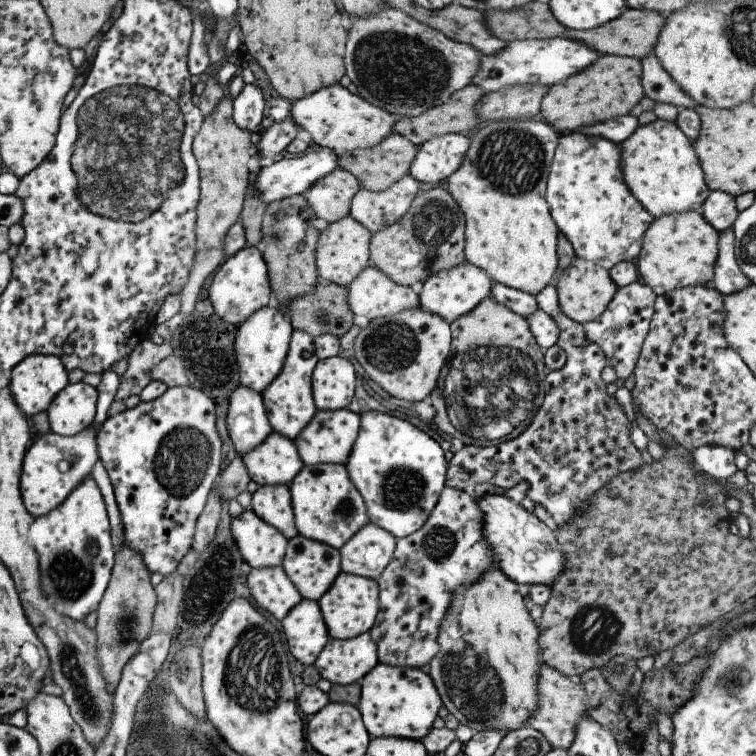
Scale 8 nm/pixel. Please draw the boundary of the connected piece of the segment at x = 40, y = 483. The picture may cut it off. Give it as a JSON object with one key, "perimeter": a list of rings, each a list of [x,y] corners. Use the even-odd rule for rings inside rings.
{"perimeter":[[[89,426],[68,437],[47,432],[27,448],[18,483],[23,506],[33,518],[43,516],[59,506],[71,490],[76,488],[77,483],[89,476],[91,467],[98,459],[97,431]]]}

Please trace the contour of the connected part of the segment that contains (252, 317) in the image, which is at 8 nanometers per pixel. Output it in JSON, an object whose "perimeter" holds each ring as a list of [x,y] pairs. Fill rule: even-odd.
{"perimeter":[[[267,304],[252,312],[243,322],[238,324],[232,349],[241,386],[246,386],[260,394],[280,373],[293,331],[290,322],[283,316],[280,308],[274,304]]]}

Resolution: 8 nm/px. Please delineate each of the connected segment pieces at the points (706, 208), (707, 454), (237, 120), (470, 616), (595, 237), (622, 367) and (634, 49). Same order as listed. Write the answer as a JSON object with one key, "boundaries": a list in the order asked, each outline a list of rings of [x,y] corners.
{"boundaries":[[[[709,191],[699,212],[701,216],[718,232],[730,229],[737,216],[735,202],[732,196],[721,191]]],[[[703,445],[692,450],[691,456],[697,468],[699,468],[703,474],[716,481],[727,480],[727,478],[731,477],[732,474],[735,474],[735,471],[737,471],[737,468],[733,463],[734,451],[727,447]]],[[[245,83],[239,94],[232,98],[233,122],[250,133],[259,130],[262,121],[263,97],[261,90],[253,83]]],[[[490,566],[488,569],[484,570],[484,573],[480,574],[480,577],[476,581],[465,586],[458,586],[450,594],[450,603],[448,604],[447,610],[444,612],[442,621],[439,621],[438,624],[438,633],[436,636],[438,649],[436,655],[431,657],[431,660],[428,662],[428,675],[432,678],[437,694],[440,696],[440,701],[447,709],[447,712],[451,713],[459,724],[469,727],[473,732],[487,729],[503,729],[507,732],[515,730],[519,728],[519,726],[525,726],[528,716],[537,706],[537,673],[539,665],[541,664],[537,637],[538,630],[536,622],[529,617],[528,602],[519,594],[517,583],[510,581],[497,567]]],[[[563,132],[559,134],[549,168],[550,172],[546,180],[546,202],[559,232],[571,243],[574,256],[594,262],[605,270],[609,270],[621,261],[635,262],[643,233],[653,217],[633,198],[623,182],[618,145],[577,132]]],[[[633,281],[613,293],[609,304],[597,318],[582,324],[584,337],[601,349],[605,364],[611,366],[619,380],[625,380],[633,372],[654,311],[655,297],[656,294],[646,284]]],[[[627,8],[620,15],[617,15],[617,18],[601,26],[587,30],[565,29],[561,37],[580,42],[599,55],[619,55],[620,57],[633,57],[640,60],[641,57],[652,52],[652,46],[663,23],[663,15],[655,11],[638,11]]]]}

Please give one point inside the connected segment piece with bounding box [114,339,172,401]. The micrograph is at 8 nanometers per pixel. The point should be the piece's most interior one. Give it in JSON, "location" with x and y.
{"location":[146,354]}

